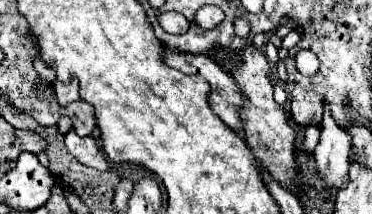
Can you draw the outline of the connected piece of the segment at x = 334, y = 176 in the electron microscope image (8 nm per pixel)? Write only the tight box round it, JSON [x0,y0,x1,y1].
[313,106,349,190]

